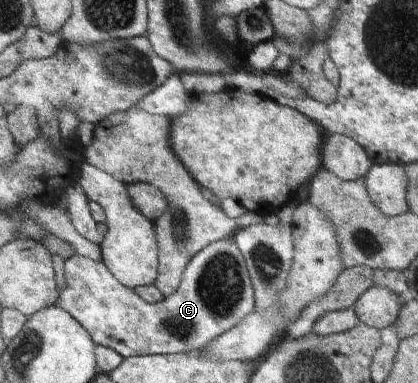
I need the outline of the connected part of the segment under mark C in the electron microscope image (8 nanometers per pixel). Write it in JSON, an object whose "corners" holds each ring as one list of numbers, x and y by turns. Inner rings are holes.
{"corners":[[232,237,210,243,195,254,186,265,176,292,153,305,144,302,134,289,118,282,101,260,92,261,80,255,66,259,65,279,66,286,60,290,58,306,86,329,96,345,111,348,124,359,135,356,201,352,221,334,238,326,246,315,254,311,255,307,251,275]]}

